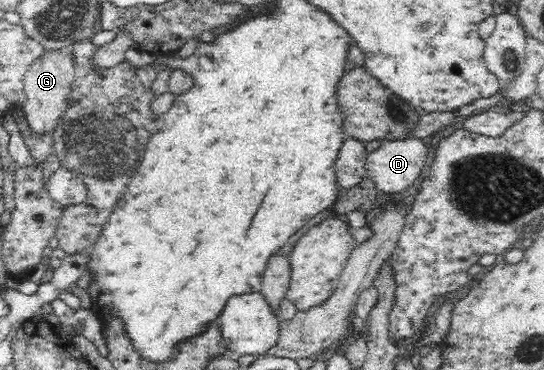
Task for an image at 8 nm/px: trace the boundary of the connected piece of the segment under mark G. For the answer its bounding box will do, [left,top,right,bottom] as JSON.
[21,49,75,134]

